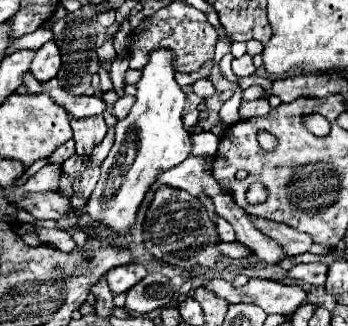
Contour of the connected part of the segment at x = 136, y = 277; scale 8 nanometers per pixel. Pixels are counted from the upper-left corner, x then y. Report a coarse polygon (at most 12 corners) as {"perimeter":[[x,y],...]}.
{"perimeter":[[125,264],[105,274],[111,292],[127,292],[147,274],[141,264]]}

